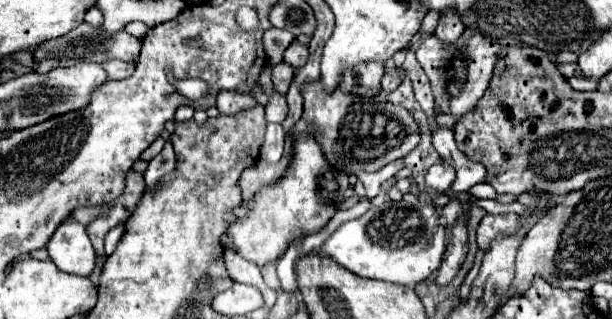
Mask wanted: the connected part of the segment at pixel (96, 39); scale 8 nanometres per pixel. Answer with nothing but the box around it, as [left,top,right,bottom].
[34,21,142,73]

